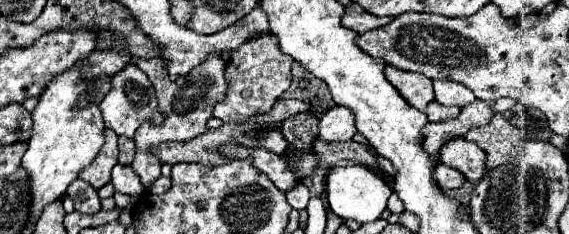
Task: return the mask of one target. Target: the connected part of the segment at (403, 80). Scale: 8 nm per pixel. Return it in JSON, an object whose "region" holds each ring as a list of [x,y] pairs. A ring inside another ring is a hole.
{"region":[[[387,65],[385,75],[389,83],[401,93],[401,97],[419,111],[425,111],[425,107],[435,99],[433,83],[425,75],[399,71],[397,67],[391,67],[391,65]]]}

